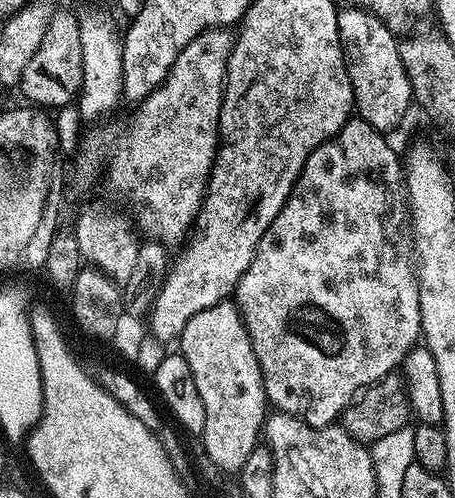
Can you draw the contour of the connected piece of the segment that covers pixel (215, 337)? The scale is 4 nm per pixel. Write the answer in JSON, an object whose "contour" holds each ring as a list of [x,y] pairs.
{"contour":[[[226,300],[211,308],[203,308],[203,312],[195,312],[191,320],[187,320],[187,328],[183,328],[179,339],[179,352],[191,364],[191,372],[195,380],[195,388],[199,388],[199,397],[203,400],[205,428],[203,431],[203,448],[220,462],[221,466],[234,467],[247,464],[247,456],[259,446],[263,427],[267,417],[267,399],[265,381],[261,379],[259,360],[255,356],[255,348],[249,339],[245,322],[241,313],[232,301]]]}

